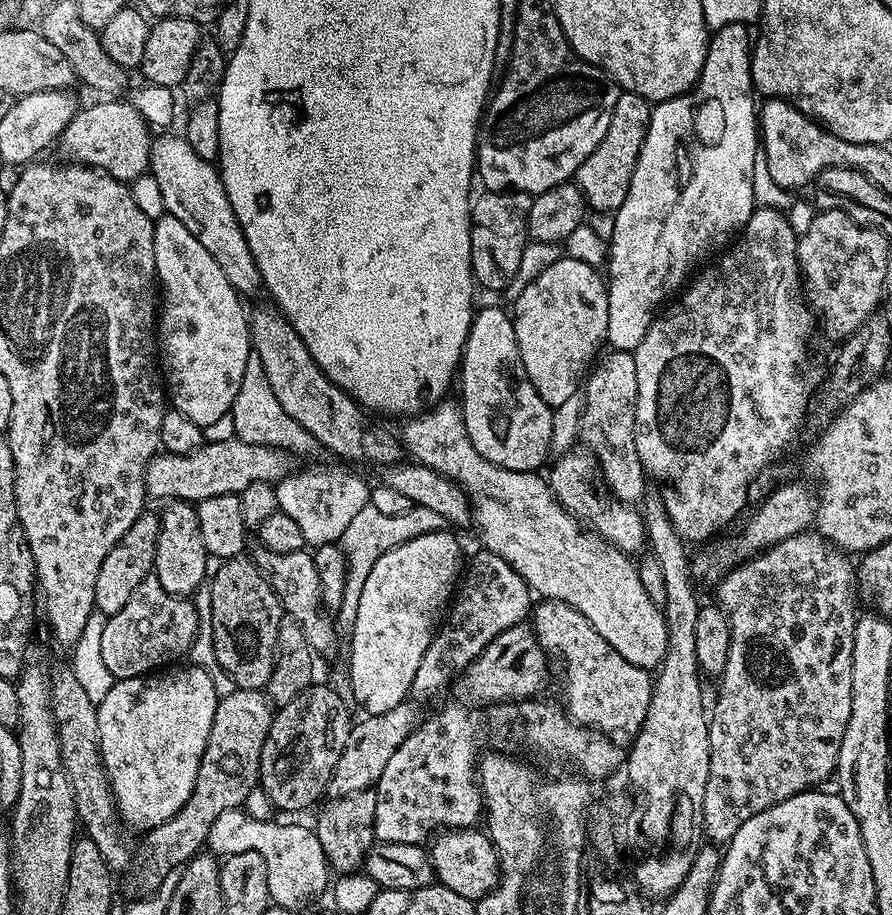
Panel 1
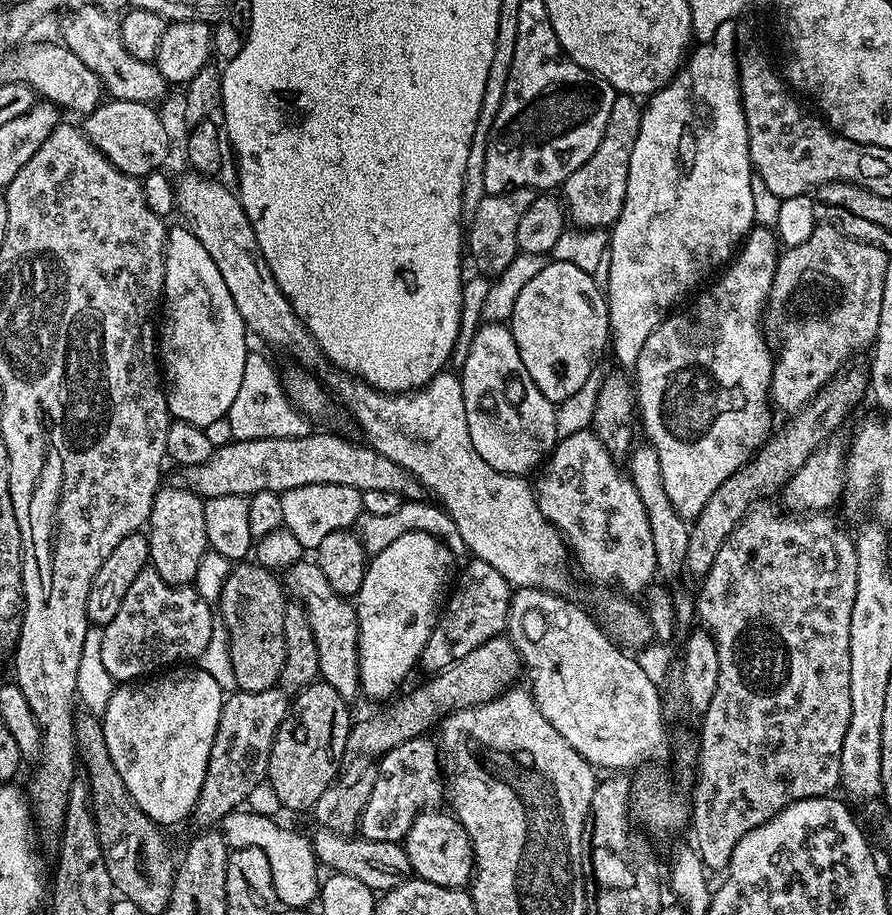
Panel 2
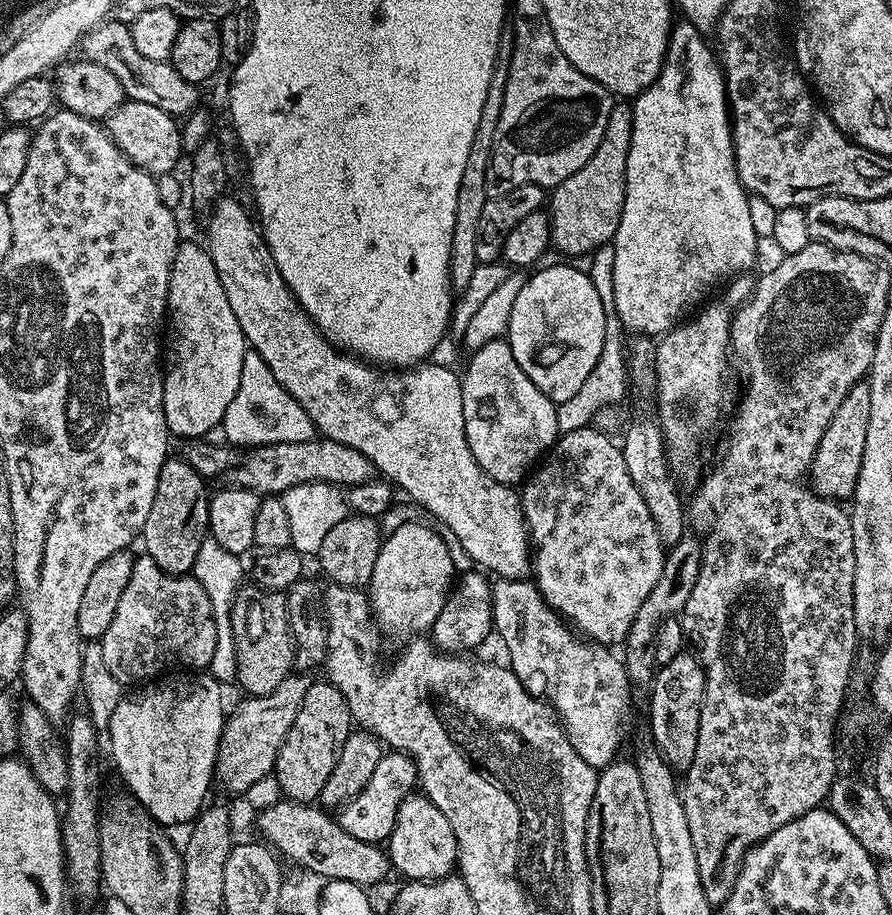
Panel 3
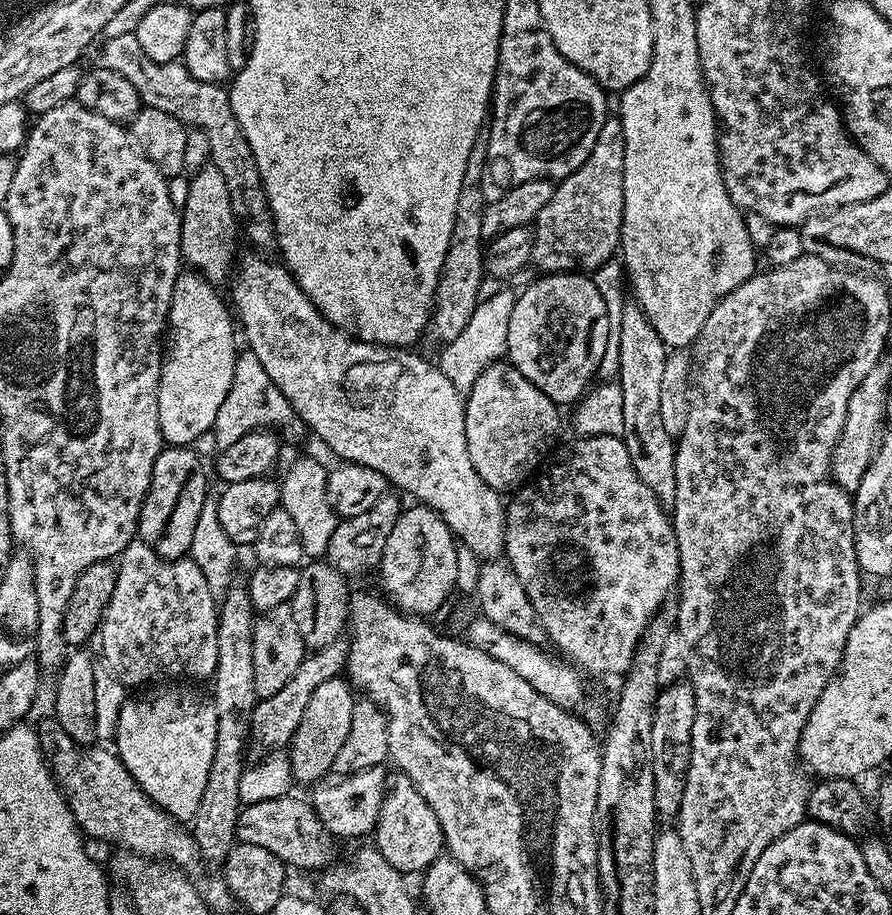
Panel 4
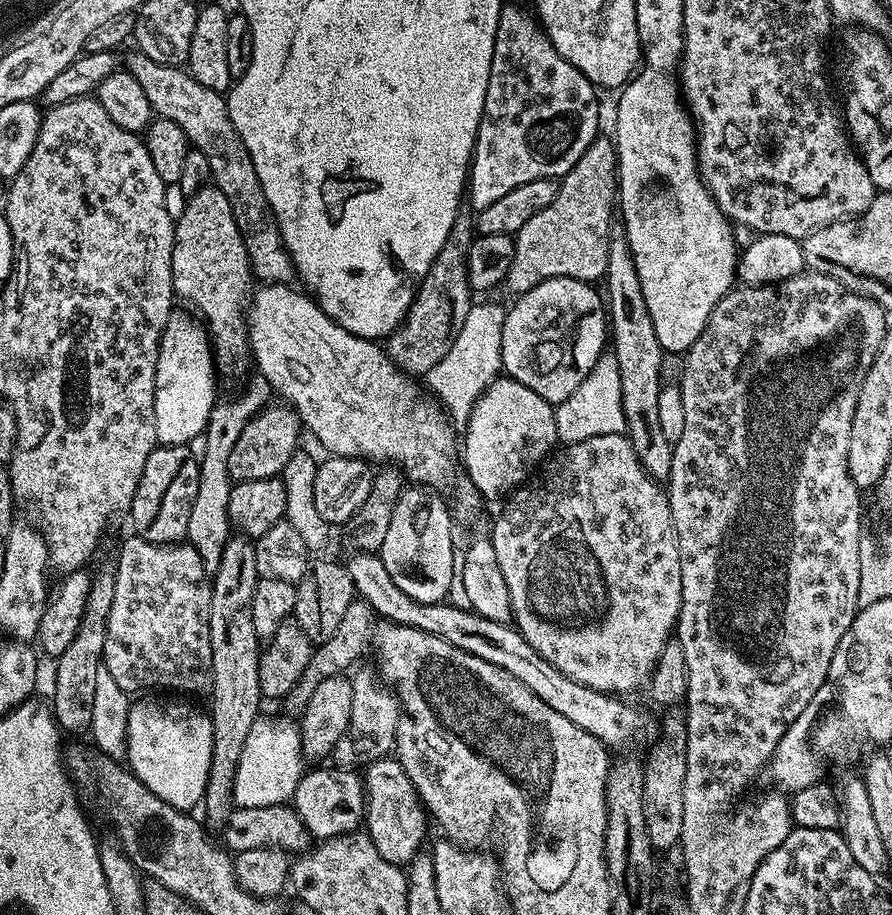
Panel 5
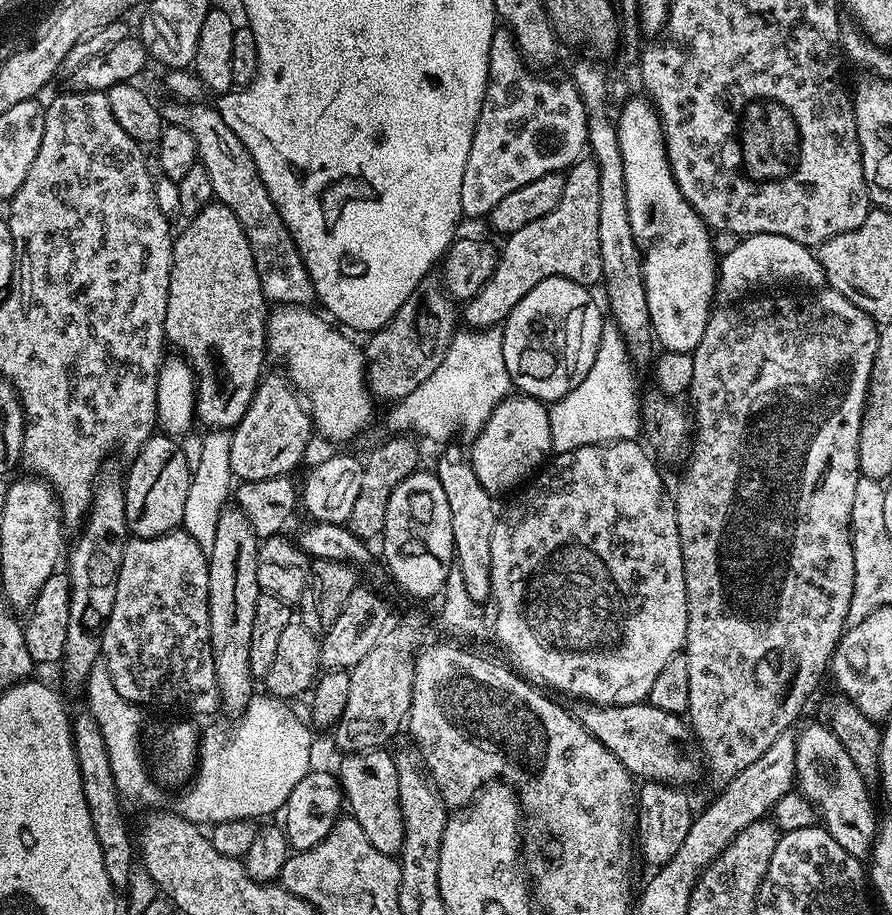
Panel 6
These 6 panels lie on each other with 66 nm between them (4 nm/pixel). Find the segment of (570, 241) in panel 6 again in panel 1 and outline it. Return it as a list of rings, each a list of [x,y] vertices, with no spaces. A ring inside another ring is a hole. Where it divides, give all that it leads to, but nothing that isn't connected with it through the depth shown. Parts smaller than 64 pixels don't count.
[[[621,91],[618,102],[614,102],[614,114],[610,114],[610,126],[606,126],[606,134],[602,134],[602,142],[598,142],[590,158],[582,162],[574,177],[589,209],[597,208],[600,212],[612,214],[622,206],[622,202],[626,202],[626,194],[634,178],[634,166],[638,166],[638,154],[650,126],[652,110],[653,105],[646,98]]]

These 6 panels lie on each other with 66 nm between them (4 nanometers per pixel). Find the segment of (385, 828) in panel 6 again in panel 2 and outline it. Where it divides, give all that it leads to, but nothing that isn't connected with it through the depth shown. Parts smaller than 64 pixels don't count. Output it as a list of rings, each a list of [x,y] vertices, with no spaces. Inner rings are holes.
[[[440,811],[421,812],[404,836],[402,841],[404,850],[410,858],[413,873],[419,879],[447,888],[464,888],[474,875],[472,843],[455,816],[447,811],[444,811],[445,813]]]

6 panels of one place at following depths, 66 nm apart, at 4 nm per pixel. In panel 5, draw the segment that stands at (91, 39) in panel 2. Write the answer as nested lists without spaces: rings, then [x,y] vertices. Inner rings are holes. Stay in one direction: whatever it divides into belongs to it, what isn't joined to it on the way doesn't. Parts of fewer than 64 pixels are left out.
[[[132,50],[128,60],[126,56],[126,68],[134,78],[138,78],[146,98],[150,98],[153,113],[159,119],[178,122],[178,126],[182,126],[186,134],[189,145],[195,151],[206,154],[212,171],[211,183],[218,190],[222,190],[226,198],[230,198],[234,222],[238,222],[248,261],[252,263],[253,277],[266,284],[291,285],[297,279],[296,268],[282,242],[276,215],[266,202],[262,182],[258,182],[254,162],[238,130],[234,130],[234,122],[230,122],[227,99],[221,93],[199,84],[191,72],[183,67],[159,64],[154,62],[154,58],[139,50]]]

